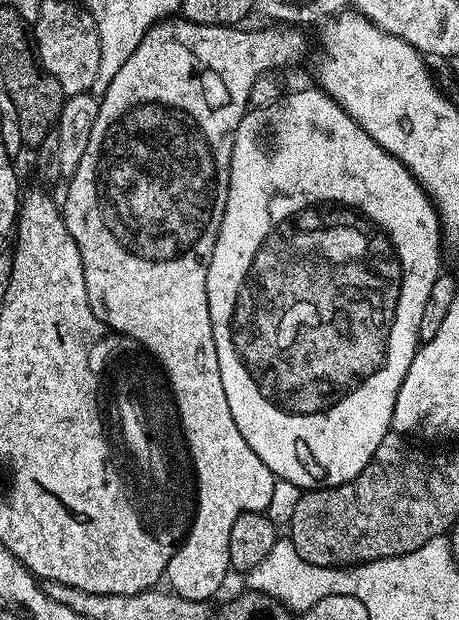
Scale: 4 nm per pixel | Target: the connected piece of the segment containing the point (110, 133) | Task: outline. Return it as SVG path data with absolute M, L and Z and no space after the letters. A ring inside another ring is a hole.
M166 17L154 23L151 30L145 34L143 41L139 41L139 49L135 49L135 53L131 53L130 59L123 65L123 69L119 69L119 73L115 73L115 78L111 81L111 85L103 87L103 94L100 96L101 104L99 105L99 118L95 121L95 129L91 129L91 141L87 141L87 150L83 152L83 161L79 161L79 169L75 169L75 173L68 176L67 183L69 188L65 191L65 203L63 199L63 214L65 216L65 224L71 233L71 237L75 237L75 245L79 245L79 257L83 261L83 277L87 281L87 301L91 301L91 309L95 313L95 317L106 328L109 327L113 331L118 331L121 335L126 335L126 340L133 343L142 343L147 349L156 352L157 356L163 361L163 366L167 368L167 383L168 386L173 386L173 395L177 398L177 411L181 414L181 427L185 430L185 443L189 446L189 455L193 458L193 467L197 470L195 474L195 514L193 522L189 524L189 534L181 540L181 546L178 547L177 552L171 557L171 561L165 570L165 579L167 580L167 587L170 592L179 597L183 597L187 601L199 601L200 603L212 600L212 595L220 589L225 583L225 578L231 575L231 568L229 565L229 554L227 553L227 545L231 542L231 525L235 525L237 518L248 511L260 511L262 513L268 512L270 509L269 502L273 499L273 483L275 484L275 476L271 473L271 469L267 469L267 465L263 465L263 461L259 461L259 457L255 457L255 449L251 449L251 445L247 445L247 441L243 441L243 433L239 433L239 425L235 425L235 417L231 417L231 408L227 406L227 393L223 393L223 377L219 369L219 357L215 353L215 333L211 329L211 313L209 312L209 302L207 301L207 269L211 265L211 253L215 253L215 241L219 237L219 229L223 225L223 209L227 209L229 204L229 174L231 173L231 153L235 145L235 133L239 129L239 121L243 121L243 117L250 110L249 98L251 97L251 85L255 85L255 81L260 75L272 72L273 67L293 67L305 54L309 51L309 39L304 35L306 33L300 26L294 25L265 25L262 31L240 31L240 26L234 25L232 27L220 27L219 25L199 25L193 23L190 19L184 17Z

